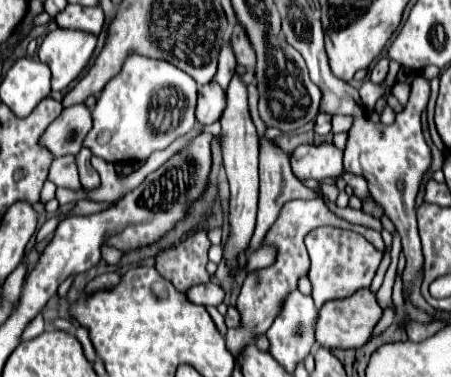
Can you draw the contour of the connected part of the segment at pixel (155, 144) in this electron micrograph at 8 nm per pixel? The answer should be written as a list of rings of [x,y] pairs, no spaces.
[[[129,55],[121,71],[109,79],[91,111],[93,127],[83,147],[107,163],[135,163],[153,151],[169,147],[175,139],[193,129],[197,83],[175,65],[163,59]]]

